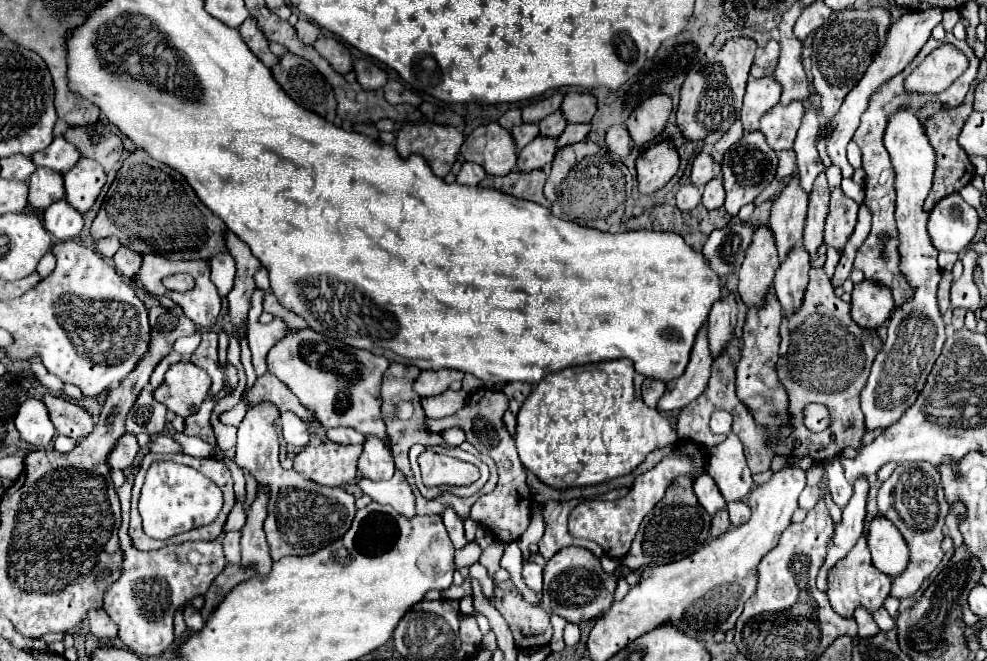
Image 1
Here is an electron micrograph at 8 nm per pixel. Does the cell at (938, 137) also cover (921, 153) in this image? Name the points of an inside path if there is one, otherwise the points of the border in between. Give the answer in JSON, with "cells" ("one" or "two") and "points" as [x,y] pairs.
{"cells":"two","points":[[924,128],[929,144],[933,147],[936,156],[932,188],[923,206],[924,211],[930,213]]}

